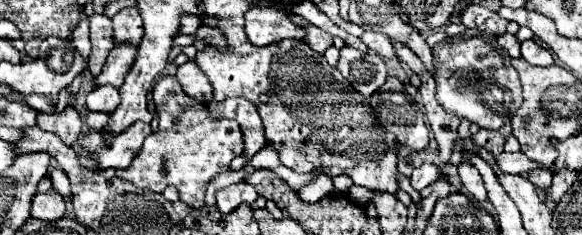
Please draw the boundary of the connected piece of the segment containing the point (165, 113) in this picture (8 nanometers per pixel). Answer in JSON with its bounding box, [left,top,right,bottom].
[115,77,243,209]

